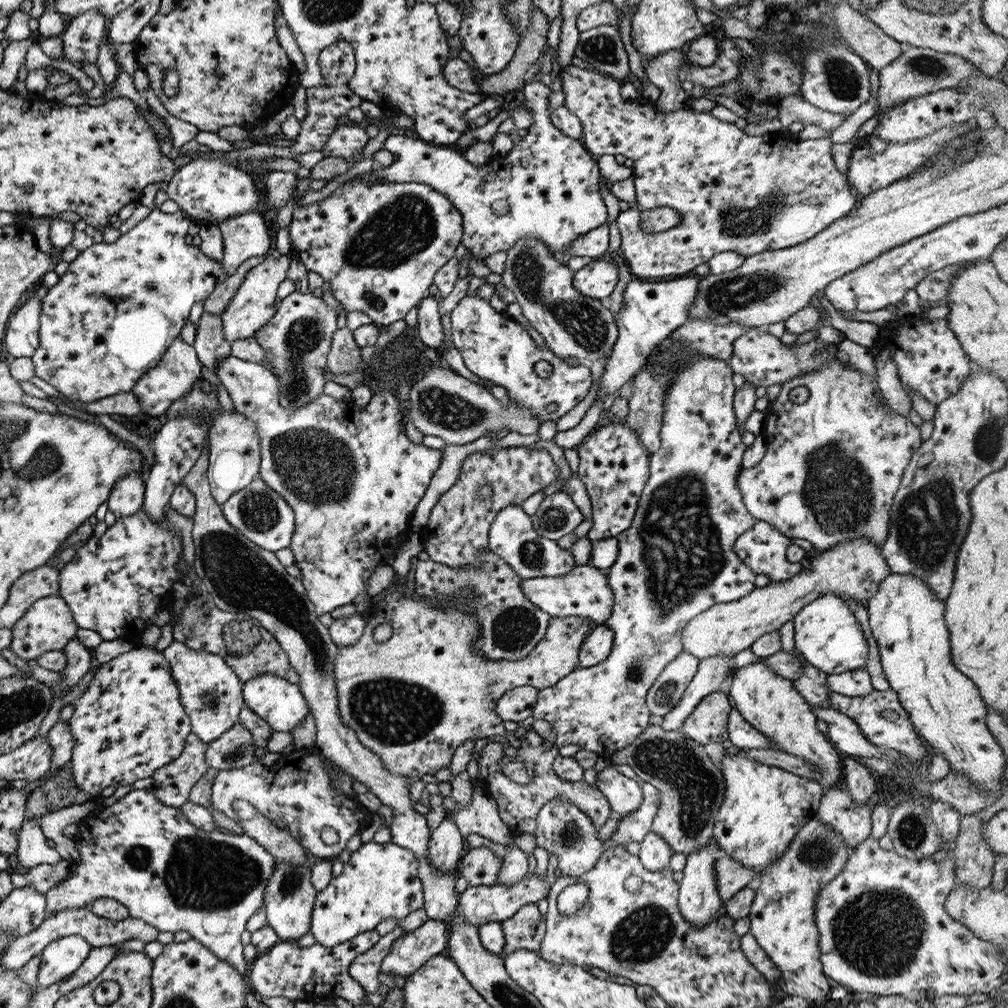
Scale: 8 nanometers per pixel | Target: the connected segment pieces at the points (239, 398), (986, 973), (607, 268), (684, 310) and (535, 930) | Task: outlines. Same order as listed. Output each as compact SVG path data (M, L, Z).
M234 355L221 358L217 364L215 373L218 380L223 384L232 398L233 406L239 413L245 414L257 426L257 435L259 436L261 463L259 476L272 489L275 490L291 507L295 514L295 529L291 538L290 550L294 555L295 565L302 573L302 583L308 599L313 603L316 616L331 613L336 608L342 607L354 602L359 594L367 594L366 583L372 577L374 570L391 566L396 560L398 548L406 541L410 532L409 520L416 510L417 504L426 494L426 489L431 483L435 470L439 467L442 451L426 447L423 443L412 443L406 435L406 429L401 425L403 414L399 407L399 400L394 393L390 391L379 391L371 396L370 402L365 406L358 406L352 400L338 400L327 394L320 394L317 399L312 400L306 406L289 409L280 404L281 380L272 372L272 368L266 363L250 362L246 359L236 358Z
M872 835L866 837L849 855L846 866L840 871L834 880L830 880L824 888L820 889L816 899L815 919L819 930L819 947L821 948L821 960L824 974L835 984L845 986L851 994L868 992L868 994L879 997L890 995L904 995L913 1001L930 1000L946 996L947 994L958 994L958 996L970 996L976 993L992 993L1004 989L1005 981L1003 976L1007 974L1007 966L1001 959L997 944L982 940L972 932L970 927L964 926L961 922L954 920L945 909L945 902L949 892L955 886L955 860L954 856L947 857L924 857L923 859L909 859L901 856L894 849L884 850L879 841Z
M607 257L594 259L574 273L574 288L584 296L608 298L618 284L618 266Z
M691 275L657 282L632 277L624 292L623 307L615 317L619 335L609 354L610 359L606 363L594 403L605 401L612 393L619 394L619 390L645 366L647 358L655 354L659 344L689 319L689 310L696 298L699 282L698 277Z
M538 903L525 904L505 922L506 944L501 956L520 949L536 951L540 948L546 930L545 915L540 913Z

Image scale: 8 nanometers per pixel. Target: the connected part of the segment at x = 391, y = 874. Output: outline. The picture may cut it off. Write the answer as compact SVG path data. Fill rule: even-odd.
M374 841L362 843L361 847L350 855L350 860L344 865L340 876L332 877L328 883L328 886L326 886L324 890L319 890L317 892L310 923L310 932L312 932L315 936L316 943L325 947L333 947L342 944L343 942L346 942L347 940L350 940L351 938L354 938L363 932L374 930L376 926L378 926L378 923L385 918L396 917L398 921L401 921L411 912L418 910L418 908L422 908L424 906L423 886L418 874L418 865L417 858L411 850L402 848L401 846L392 844L391 842L386 844L378 844Z

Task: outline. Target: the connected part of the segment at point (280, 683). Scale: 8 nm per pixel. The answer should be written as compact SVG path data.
M270 673L258 675L258 678L252 678L243 684L243 700L246 707L263 718L276 732L291 732L296 725L302 724L306 715L310 713L309 706L304 701L297 684Z

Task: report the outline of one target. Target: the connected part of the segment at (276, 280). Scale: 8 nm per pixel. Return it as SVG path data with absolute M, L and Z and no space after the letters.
M269 253L262 258L262 262L250 267L245 272L239 288L236 289L232 300L221 314L224 338L228 344L240 339L254 337L257 331L275 315L278 305L277 290L281 282L286 279L286 272L288 272L291 260L290 254L282 255L276 259Z

